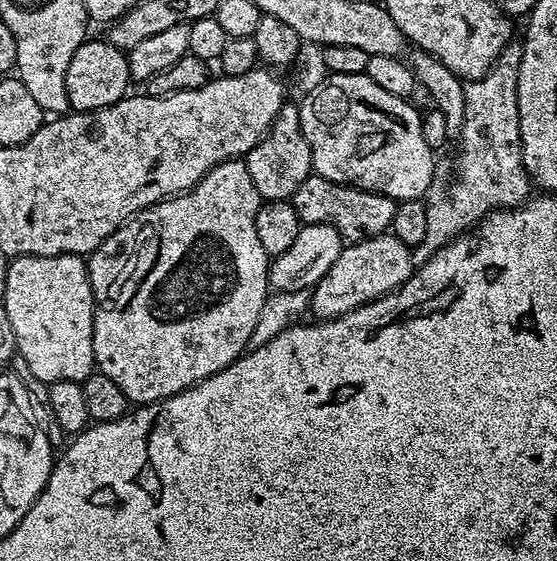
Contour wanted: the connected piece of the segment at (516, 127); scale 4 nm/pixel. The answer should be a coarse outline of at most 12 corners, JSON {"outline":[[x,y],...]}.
{"outline":[[512,40],[465,82],[462,166],[431,188],[415,267],[531,196]]}

